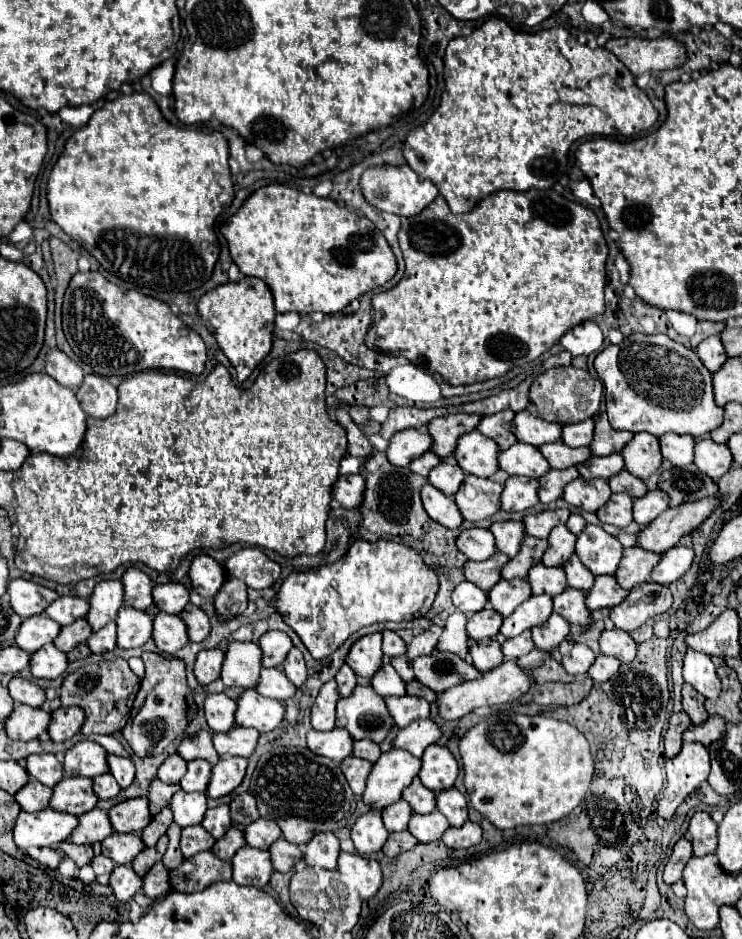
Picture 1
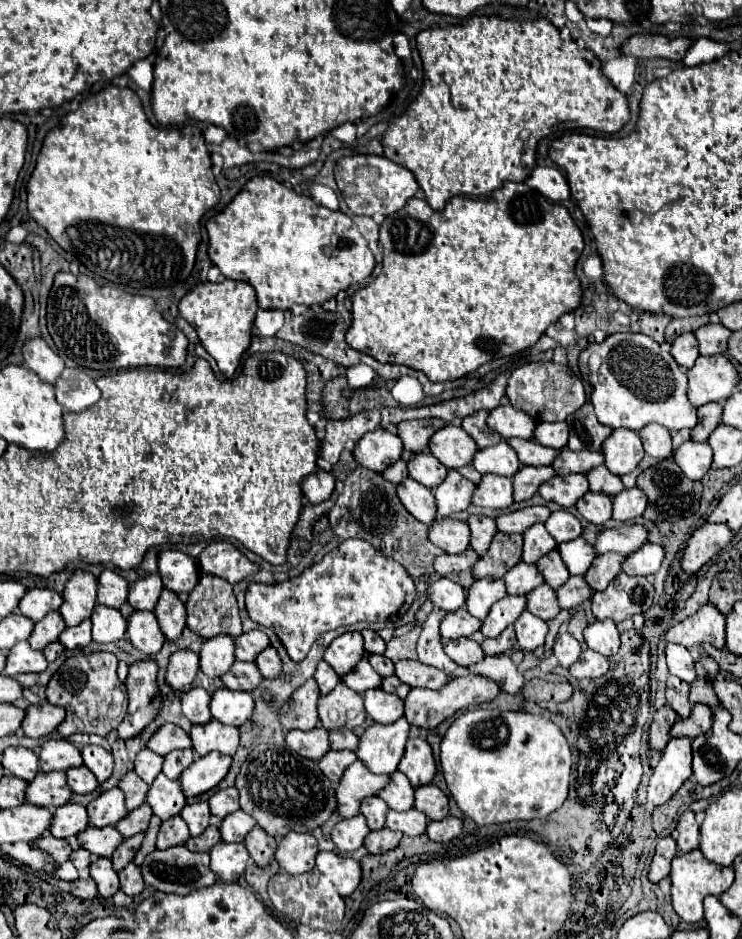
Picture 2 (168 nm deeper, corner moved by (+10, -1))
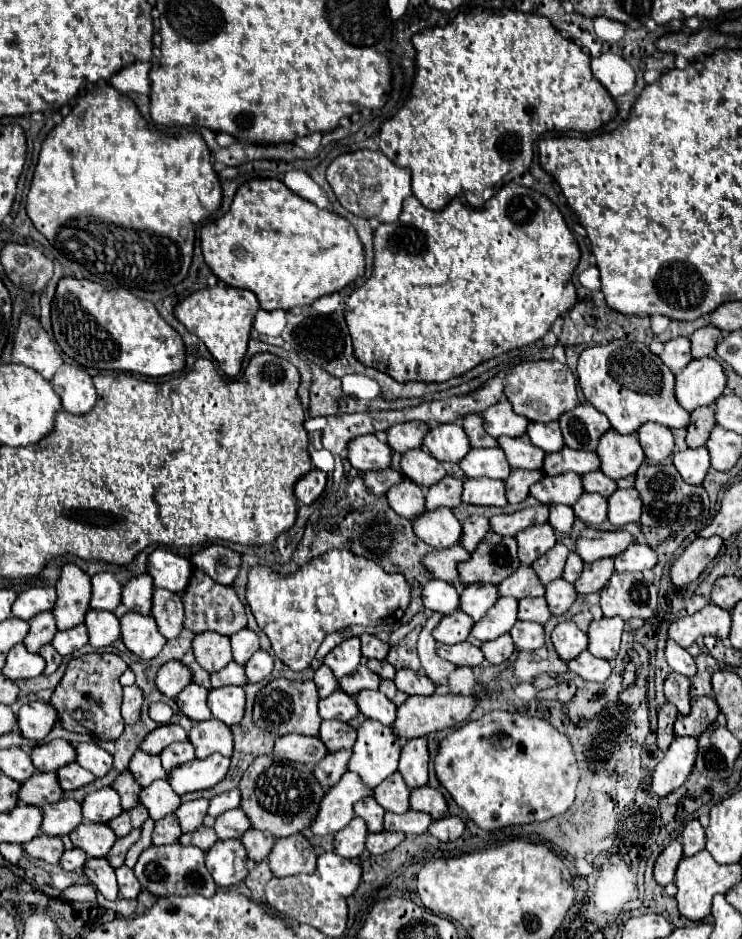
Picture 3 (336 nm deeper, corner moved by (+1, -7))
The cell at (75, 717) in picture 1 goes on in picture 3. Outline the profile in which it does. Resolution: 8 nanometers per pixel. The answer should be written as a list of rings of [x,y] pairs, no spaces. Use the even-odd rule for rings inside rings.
[[[34,701],[18,711],[18,727],[24,737],[42,741],[58,723],[58,711],[50,703]]]

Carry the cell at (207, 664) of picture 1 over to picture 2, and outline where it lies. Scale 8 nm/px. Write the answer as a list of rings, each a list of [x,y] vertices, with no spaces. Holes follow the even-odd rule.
[[[177,651],[169,657],[165,683],[175,691],[183,691],[191,687],[197,671],[199,671],[199,655],[193,651]]]

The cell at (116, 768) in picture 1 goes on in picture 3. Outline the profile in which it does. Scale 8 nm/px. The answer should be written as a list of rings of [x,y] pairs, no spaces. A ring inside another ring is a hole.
[[[92,741],[90,743],[80,743],[76,747],[76,753],[78,753],[76,763],[80,767],[92,771],[94,777],[104,777],[104,775],[108,775],[112,771],[112,763],[114,763],[112,755],[106,753],[96,743],[92,743]]]

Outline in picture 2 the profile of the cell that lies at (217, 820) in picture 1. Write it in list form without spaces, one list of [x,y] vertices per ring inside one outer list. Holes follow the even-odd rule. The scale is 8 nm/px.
[[[207,801],[189,803],[189,805],[183,807],[183,811],[179,815],[187,823],[191,837],[197,837],[209,825],[209,805],[207,805]]]

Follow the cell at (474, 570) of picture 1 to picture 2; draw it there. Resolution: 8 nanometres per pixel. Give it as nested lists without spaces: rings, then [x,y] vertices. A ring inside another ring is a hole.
[[[467,549],[467,553],[459,553],[459,555],[449,555],[443,553],[439,557],[435,557],[433,567],[441,577],[447,577],[455,583],[459,583],[463,589],[467,589],[475,577],[471,575],[471,565],[479,559],[479,555],[473,549]]]

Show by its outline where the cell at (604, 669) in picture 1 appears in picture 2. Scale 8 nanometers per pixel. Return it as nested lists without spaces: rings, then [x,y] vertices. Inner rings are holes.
[[[583,649],[579,655],[579,661],[575,661],[575,665],[569,667],[569,673],[575,679],[595,679],[605,675],[609,669],[609,659],[591,651],[591,649]]]

